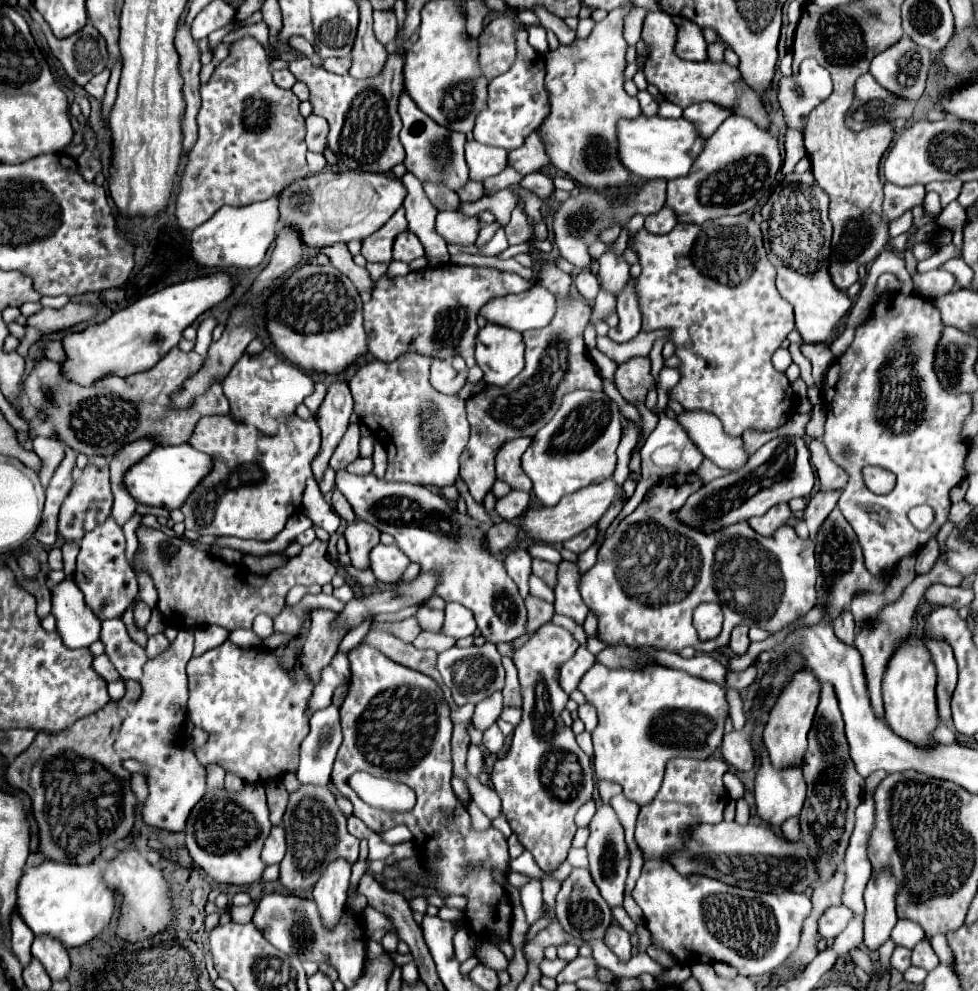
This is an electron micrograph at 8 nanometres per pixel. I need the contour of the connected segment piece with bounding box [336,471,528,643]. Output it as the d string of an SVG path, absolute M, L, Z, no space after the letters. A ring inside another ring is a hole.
M346 471L336 473L336 487L338 491L344 493L348 503L352 505L354 513L358 519L364 519L378 527L384 533L390 533L396 539L396 545L402 549L402 553L418 563L424 569L438 569L440 575L440 585L436 587L436 595L442 597L446 603L456 601L468 607L478 623L480 633L486 637L490 643L502 643L502 641L512 641L526 631L526 605L524 599L518 593L516 583L508 577L504 563L490 555L484 547L484 531L472 521L468 513L458 513L454 505L450 505L440 493L432 493L428 487L412 485L412 483L402 483L402 481L384 481L378 479L374 473L364 475L364 477L354 477L348 475Z

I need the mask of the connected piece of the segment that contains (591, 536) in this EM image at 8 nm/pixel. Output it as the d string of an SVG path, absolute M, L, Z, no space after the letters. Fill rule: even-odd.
M592 527L592 531L584 531L584 535L578 535L576 539L568 539L568 541L564 541L564 547L570 549L570 551L574 551L576 555L580 555L580 553L584 553L588 547L594 545L596 535L598 535L598 529Z

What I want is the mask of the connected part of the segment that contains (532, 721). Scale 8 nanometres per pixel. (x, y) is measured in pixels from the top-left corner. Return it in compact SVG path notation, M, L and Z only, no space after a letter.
M546 623L538 629L538 633L520 649L514 651L514 665L518 667L524 705L522 705L522 723L512 733L510 749L504 757L500 757L490 773L490 781L494 791L498 793L502 801L502 813L506 815L512 831L518 835L520 843L534 855L534 861L544 871L544 875L550 875L568 855L568 849L572 845L576 823L574 815L586 801L594 795L594 769L590 757L578 747L576 735L570 727L564 725L560 713L566 707L568 695L558 685L558 673L560 667L572 659L572 655L578 649L578 641L564 629L554 623Z

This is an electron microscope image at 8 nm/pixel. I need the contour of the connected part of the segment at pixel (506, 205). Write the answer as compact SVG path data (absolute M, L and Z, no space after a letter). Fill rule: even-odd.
M502 189L494 195L482 195L478 201L472 203L460 201L460 211L464 215L478 215L480 211L490 211L496 217L496 223L506 227L514 205L516 205L516 197L512 195L512 189Z

